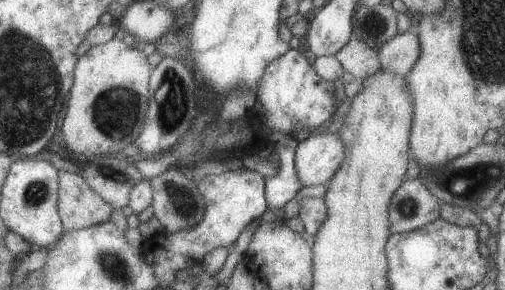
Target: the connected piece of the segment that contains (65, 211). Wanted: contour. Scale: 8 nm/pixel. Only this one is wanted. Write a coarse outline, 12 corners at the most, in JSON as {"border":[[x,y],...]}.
{"border":[[58,171],[66,230],[110,219],[114,207],[81,172]]}

